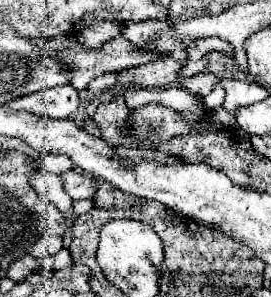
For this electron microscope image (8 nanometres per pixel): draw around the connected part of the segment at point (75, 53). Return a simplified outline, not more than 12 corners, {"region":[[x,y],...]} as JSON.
{"region":[[75,36],[37,38],[73,68],[71,84],[85,90],[105,74],[148,64],[127,38],[85,50]]}

